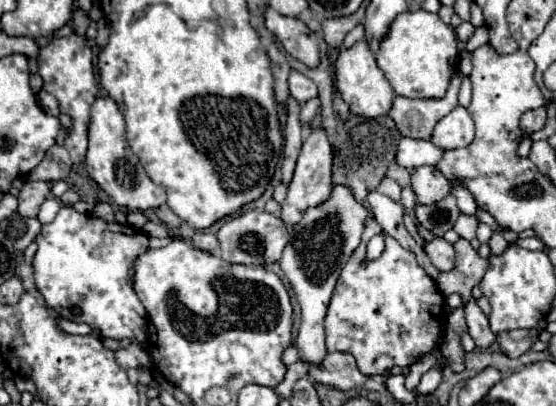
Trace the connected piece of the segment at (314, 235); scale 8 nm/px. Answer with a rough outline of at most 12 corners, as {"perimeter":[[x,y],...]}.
{"perimeter":[[345,185],[309,207],[279,265],[301,305],[303,361],[327,355],[325,311],[369,209]]}

